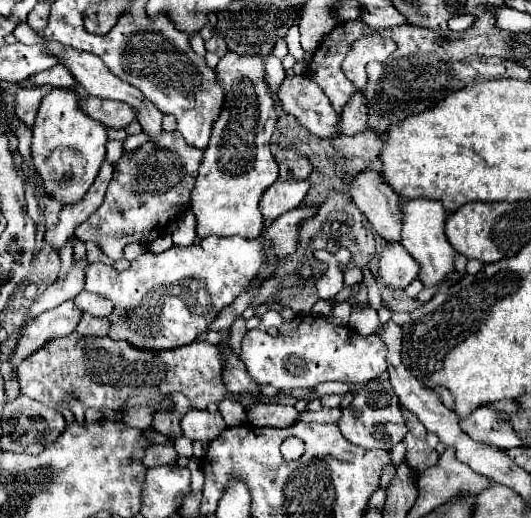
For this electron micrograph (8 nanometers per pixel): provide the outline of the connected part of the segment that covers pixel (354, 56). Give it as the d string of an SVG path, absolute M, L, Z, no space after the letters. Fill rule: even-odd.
M377 32L364 36L352 43L352 49L342 61L342 73L354 83L354 87L358 87L358 91L362 91L366 83L366 63L384 61L394 49L396 43L389 38L381 37Z

